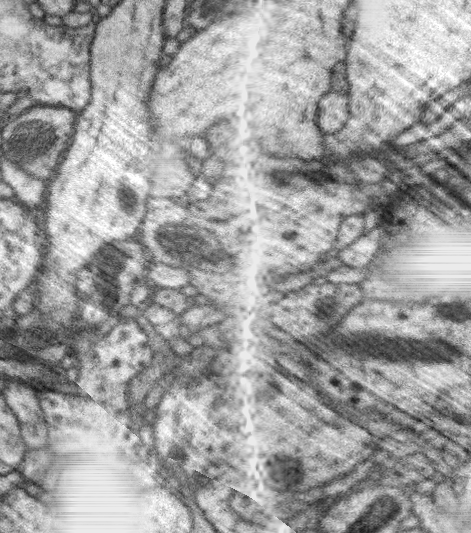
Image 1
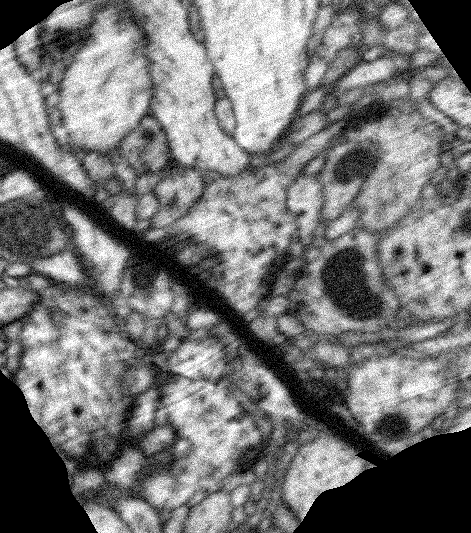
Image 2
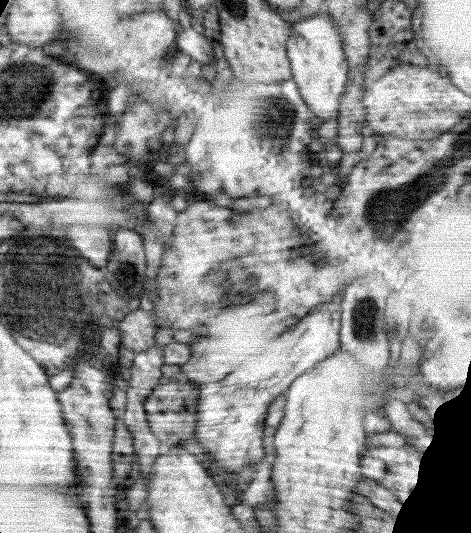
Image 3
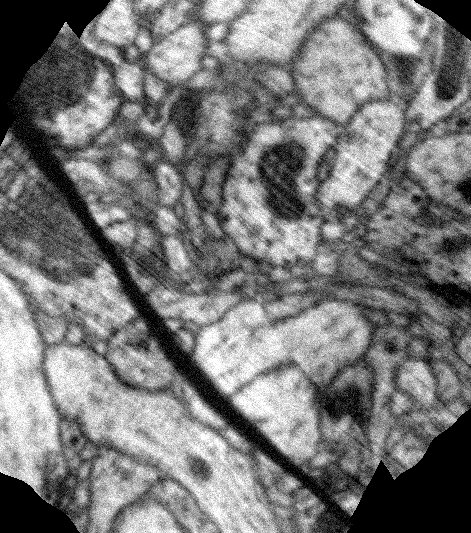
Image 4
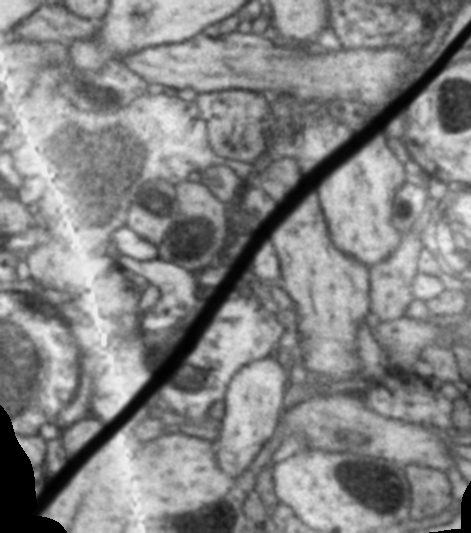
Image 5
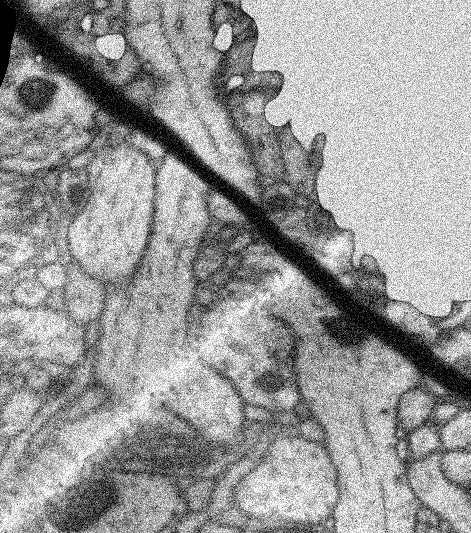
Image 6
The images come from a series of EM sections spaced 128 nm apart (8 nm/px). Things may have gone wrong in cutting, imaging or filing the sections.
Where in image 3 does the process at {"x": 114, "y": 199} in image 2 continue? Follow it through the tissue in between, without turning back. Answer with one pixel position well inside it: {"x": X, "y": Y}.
{"x": 138, "y": 330}

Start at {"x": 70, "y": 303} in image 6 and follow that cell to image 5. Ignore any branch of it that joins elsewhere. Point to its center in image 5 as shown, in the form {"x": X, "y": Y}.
{"x": 390, "y": 293}

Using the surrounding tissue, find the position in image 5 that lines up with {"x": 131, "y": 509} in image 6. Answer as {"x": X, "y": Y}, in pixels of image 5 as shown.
{"x": 324, "y": 494}

